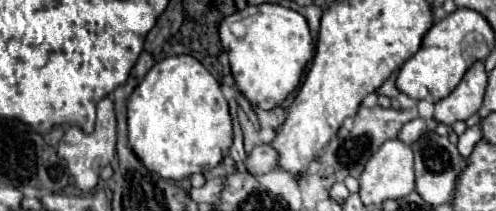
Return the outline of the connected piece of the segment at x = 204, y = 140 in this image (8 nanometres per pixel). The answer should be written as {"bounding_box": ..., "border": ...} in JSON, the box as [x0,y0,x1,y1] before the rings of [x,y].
{"bounding_box":[127,54,232,180],"border":[[[188,54],[170,56],[158,60],[146,74],[142,84],[138,84],[128,98],[127,104],[128,144],[140,162],[158,176],[166,180],[186,180],[196,172],[212,170],[222,162],[228,148],[232,146],[232,120],[228,112],[228,102],[222,96],[218,80]]]}

